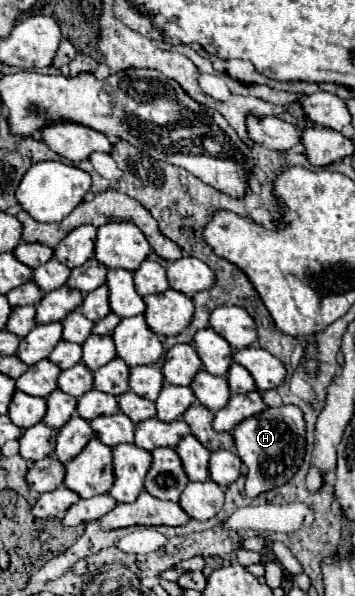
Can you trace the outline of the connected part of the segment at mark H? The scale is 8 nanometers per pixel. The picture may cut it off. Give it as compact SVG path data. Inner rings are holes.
M282 405L274 409L264 409L258 415L252 415L240 421L234 431L234 445L238 457L248 467L246 473L246 493L248 497L256 497L268 489L284 485L294 475L294 455L296 455L296 469L304 459L304 419L302 411L294 405ZM296 423L296 425L294 425ZM296 431L296 437L294 437Z

